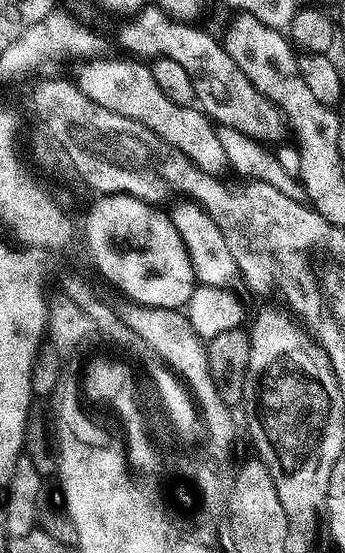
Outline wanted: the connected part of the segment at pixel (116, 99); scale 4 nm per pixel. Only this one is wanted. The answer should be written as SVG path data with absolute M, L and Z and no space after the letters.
M135 57L125 59L94 58L77 76L77 84L87 97L121 117L147 126L169 146L175 146L198 170L218 176L228 170L225 149L219 140L216 124L194 106L175 104L158 88L150 66Z

